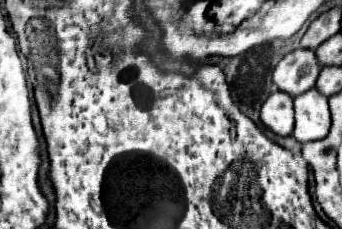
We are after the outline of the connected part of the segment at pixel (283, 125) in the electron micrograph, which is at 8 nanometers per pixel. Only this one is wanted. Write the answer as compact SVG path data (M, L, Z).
M278 90L268 96L260 110L262 122L278 136L290 136L294 128L294 110L292 110L292 100L288 94L280 94Z

